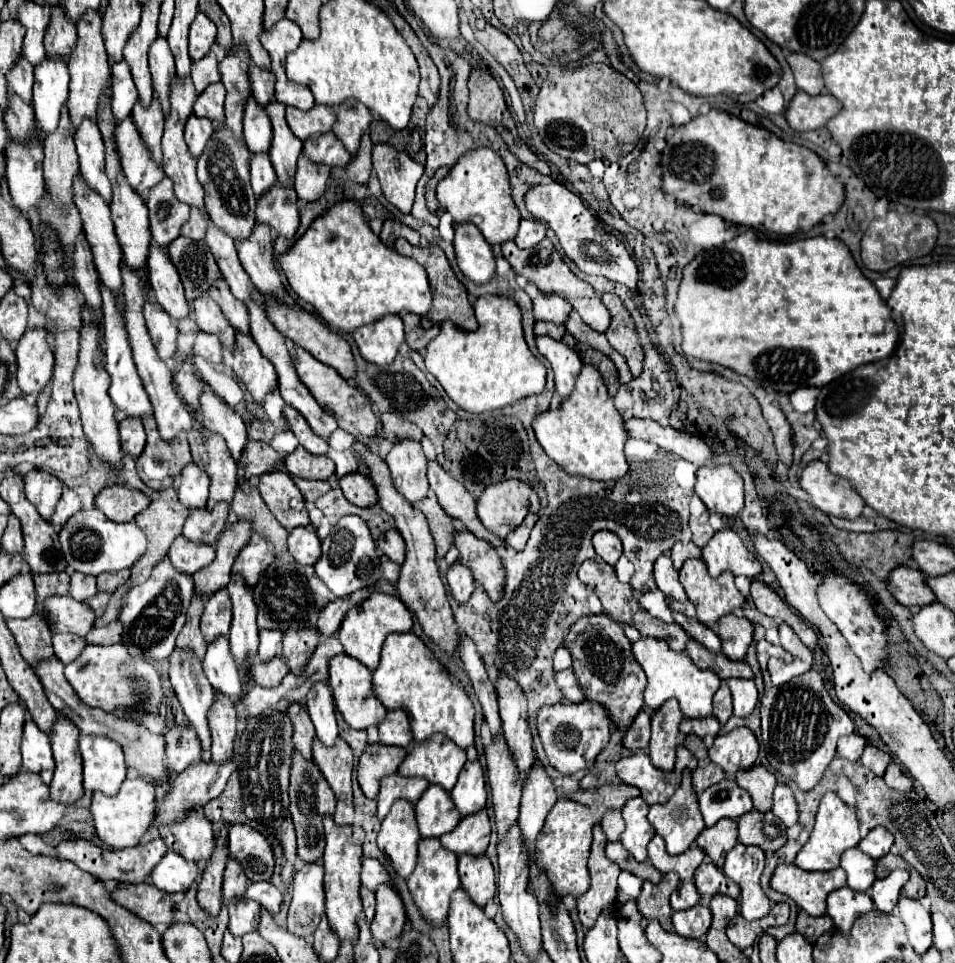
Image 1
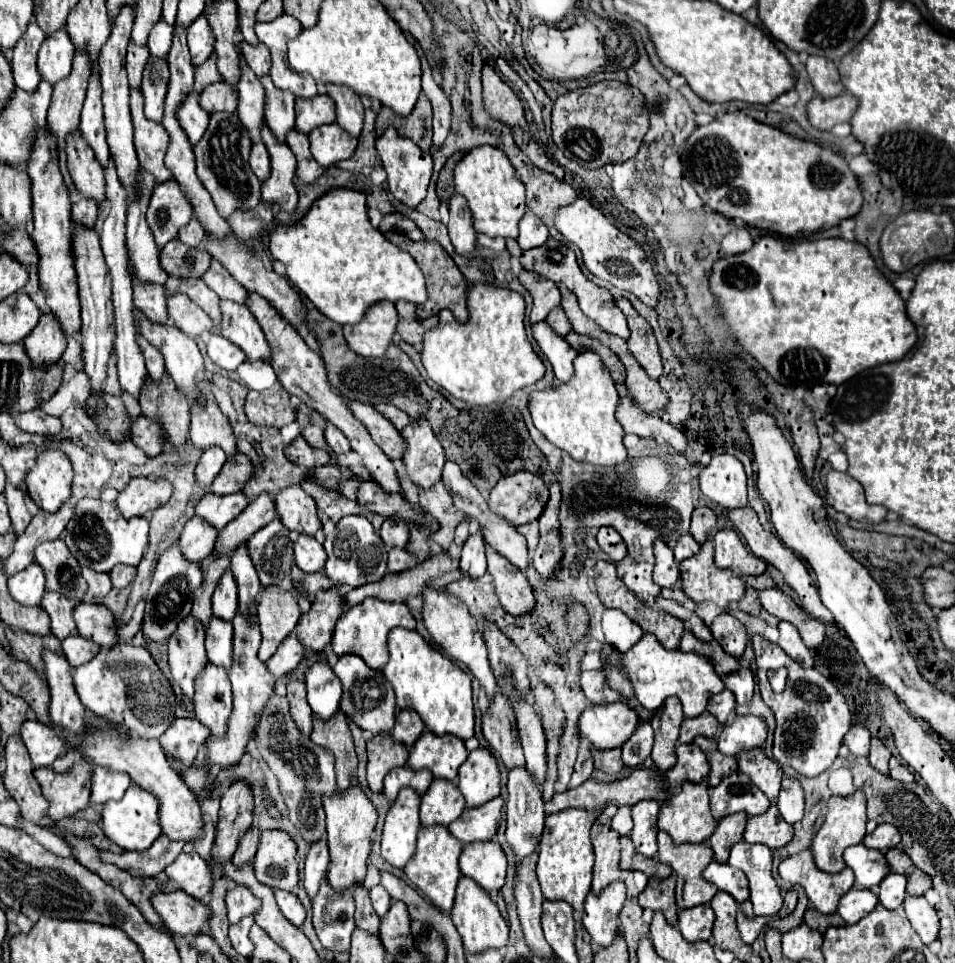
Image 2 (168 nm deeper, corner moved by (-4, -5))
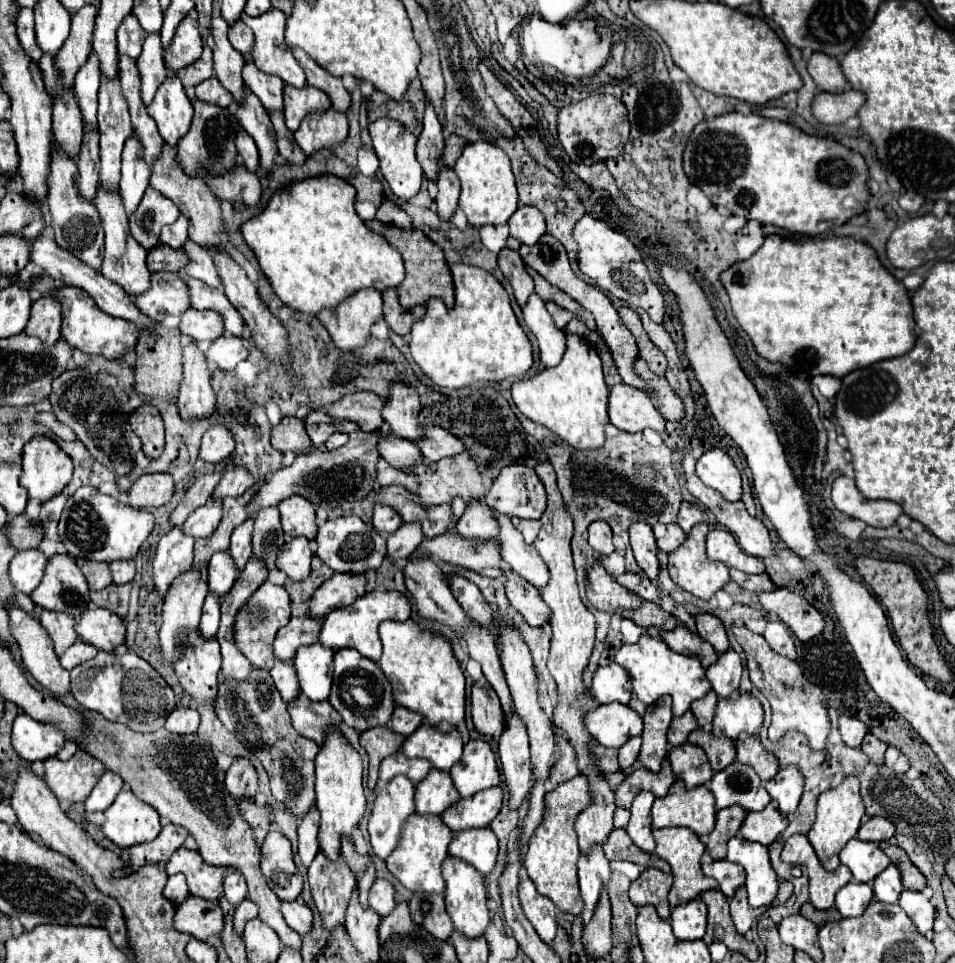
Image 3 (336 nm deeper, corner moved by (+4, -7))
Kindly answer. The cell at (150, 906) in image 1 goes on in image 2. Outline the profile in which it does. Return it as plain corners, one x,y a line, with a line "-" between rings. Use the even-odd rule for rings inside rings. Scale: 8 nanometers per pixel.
183,890
155,894
151,902
167,928
177,936
195,936
207,924
207,906
199,900
195,906
195,898

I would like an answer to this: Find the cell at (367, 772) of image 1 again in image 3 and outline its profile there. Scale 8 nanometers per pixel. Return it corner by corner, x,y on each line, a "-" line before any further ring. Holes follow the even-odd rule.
377,726
371,728
367,732
361,734
361,746
367,750
369,754
369,774
367,774
367,786
373,790
377,784
377,770
381,760
385,760
387,756
393,756
399,752
401,744
405,738
399,738
399,734
395,734
393,730
385,728
385,726

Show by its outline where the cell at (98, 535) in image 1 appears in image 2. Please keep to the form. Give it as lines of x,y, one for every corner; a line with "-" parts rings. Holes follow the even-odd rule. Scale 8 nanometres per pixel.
83,498
75,506
75,516
65,528
65,544
81,566
97,572
111,572
115,564
137,566
143,558
149,538
149,522
143,516
123,518
117,504
109,504
95,498

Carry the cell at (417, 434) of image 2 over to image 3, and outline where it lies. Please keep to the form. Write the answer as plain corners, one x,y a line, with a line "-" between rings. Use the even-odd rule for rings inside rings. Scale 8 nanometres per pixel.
395,386
391,390
391,398
387,398
387,406
383,408
383,420
389,424
395,436
407,438
411,442
419,442
419,396
409,386

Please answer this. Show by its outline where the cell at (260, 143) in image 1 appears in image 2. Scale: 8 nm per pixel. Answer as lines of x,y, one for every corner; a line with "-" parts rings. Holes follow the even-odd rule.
243,64
243,68
241,68
237,92
239,92
237,114
239,114
241,122
247,126
251,140
257,142
257,140
261,140
259,128
265,120
265,94
263,94
263,86
261,86
259,78
255,76
255,72
251,72
251,68
247,68
247,64

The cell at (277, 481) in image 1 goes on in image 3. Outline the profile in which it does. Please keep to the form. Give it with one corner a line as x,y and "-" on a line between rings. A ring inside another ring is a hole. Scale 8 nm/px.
291,496
283,500
279,506
281,524
285,534
289,536
305,536
313,540
317,536
317,524
315,524
315,508
309,500
301,496

